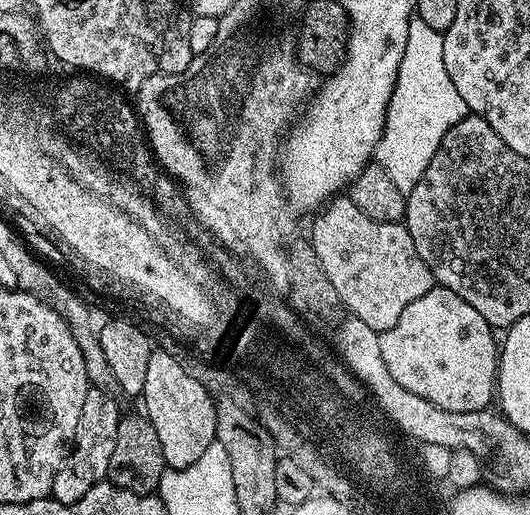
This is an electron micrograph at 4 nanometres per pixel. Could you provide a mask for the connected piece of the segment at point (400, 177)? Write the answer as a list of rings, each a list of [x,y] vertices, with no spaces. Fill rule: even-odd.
[[[414,17],[408,26],[406,33],[406,53],[402,53],[402,65],[398,65],[398,77],[394,85],[394,93],[390,97],[390,105],[386,113],[386,121],[382,129],[382,135],[376,145],[375,162],[379,166],[386,167],[390,173],[390,181],[398,185],[398,189],[404,192],[412,190],[412,185],[417,183],[422,173],[426,173],[426,165],[430,165],[430,157],[442,145],[442,137],[458,121],[469,114],[466,101],[458,97],[458,89],[454,89],[454,81],[450,81],[450,73],[446,73],[446,65],[442,61],[442,45],[444,37],[441,32],[430,29],[426,21]]]

